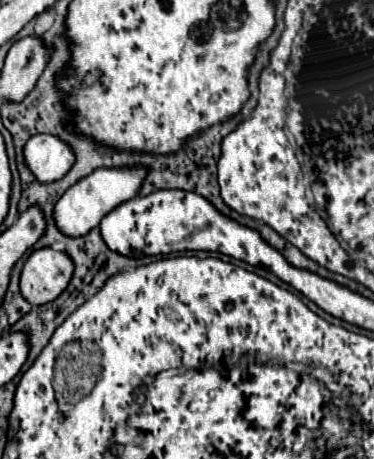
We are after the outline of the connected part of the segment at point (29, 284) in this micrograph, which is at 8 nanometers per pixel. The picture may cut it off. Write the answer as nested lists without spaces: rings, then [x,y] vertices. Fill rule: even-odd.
[[[43,247],[33,251],[21,271],[21,295],[35,307],[51,303],[69,285],[75,265],[67,253]]]

